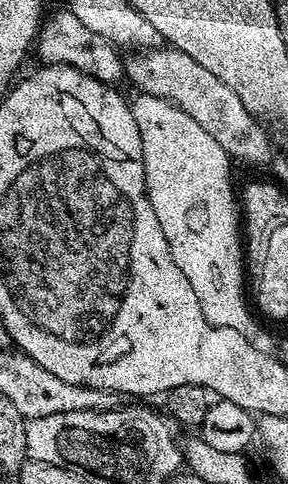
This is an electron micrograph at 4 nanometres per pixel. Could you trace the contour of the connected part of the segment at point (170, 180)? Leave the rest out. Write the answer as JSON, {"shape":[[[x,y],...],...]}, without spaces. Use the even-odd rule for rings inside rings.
{"shape":[[[142,93],[136,94],[134,97],[136,99],[132,98],[130,105],[131,112],[133,113],[133,121],[137,121],[137,129],[141,133],[143,172],[145,173],[145,181],[147,182],[147,196],[153,205],[153,213],[157,213],[157,221],[161,221],[161,233],[165,233],[165,241],[169,241],[169,253],[173,253],[173,261],[177,261],[181,273],[185,273],[189,285],[193,285],[193,293],[197,293],[197,301],[201,301],[201,313],[204,317],[215,327],[237,329],[237,333],[241,333],[248,341],[255,340],[255,335],[259,335],[261,332],[255,331],[255,327],[260,323],[260,320],[256,316],[251,316],[252,308],[249,306],[248,296],[247,299],[243,296],[245,243],[241,238],[241,207],[237,202],[237,187],[235,191],[234,185],[231,184],[231,166],[233,166],[233,160],[225,149],[221,149],[221,145],[217,145],[217,141],[213,141],[213,137],[209,137],[209,133],[205,133],[205,129],[201,129],[201,125],[197,125],[197,121],[193,121],[193,117],[186,115],[180,107],[174,107],[168,99]]]}

